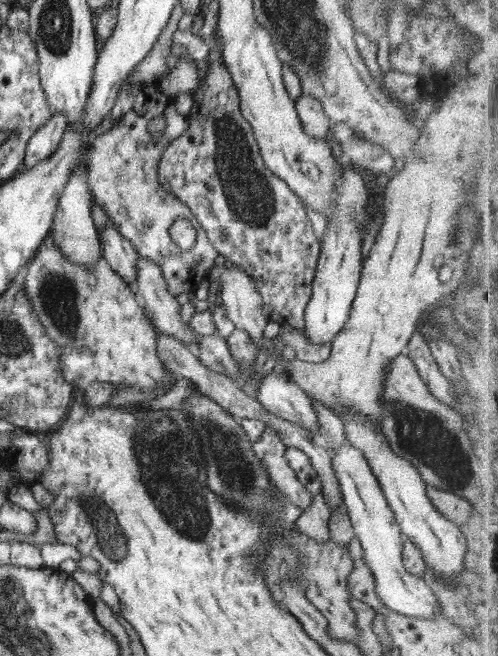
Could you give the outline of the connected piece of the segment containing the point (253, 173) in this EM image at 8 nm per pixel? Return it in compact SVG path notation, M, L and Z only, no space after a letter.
M217 29L213 32L215 46L211 48L208 55L208 64L202 66L202 78L198 91L192 94L194 100L193 107L187 117L189 126L188 130L184 132L184 135L173 140L162 153L157 175L159 181L163 184L164 190L170 192L172 196L176 196L180 202L183 202L194 213L194 216L198 219L201 228L204 230L208 240L213 244L213 247L222 254L227 260L233 262L234 265L240 265L252 278L256 281L257 291L260 293L263 302L263 315L268 318L269 321L278 323L286 323L295 329L305 329L305 308L307 302L310 300L312 294L312 285L315 277L317 260L319 257L319 250L321 243L318 242L313 226L310 219L306 216L306 209L300 204L300 199L290 187L279 176L276 176L265 164L259 149L258 143L254 138L254 134L250 124L244 119L241 113L240 96L232 77L230 77L230 71L226 68L226 64L223 58L222 45L220 45L220 34Z

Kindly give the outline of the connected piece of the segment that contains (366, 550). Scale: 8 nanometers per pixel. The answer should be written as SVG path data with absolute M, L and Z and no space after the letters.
M344 445L333 450L331 463L335 477L339 480L343 503L349 514L354 533L363 550L365 564L375 579L378 599L390 609L406 617L430 620L436 614L444 614L432 589L421 576L414 576L405 570L402 561L404 535L396 522L382 492L381 484L373 476L371 468L360 450Z

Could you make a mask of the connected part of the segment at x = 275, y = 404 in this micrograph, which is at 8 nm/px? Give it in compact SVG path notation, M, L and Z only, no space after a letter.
M266 370L258 385L257 400L278 418L301 424L311 434L320 428L312 401L285 372Z

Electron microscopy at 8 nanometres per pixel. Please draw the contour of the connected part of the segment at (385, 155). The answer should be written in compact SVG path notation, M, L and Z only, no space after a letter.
M332 123L329 128L333 137L342 147L344 158L353 165L375 174L391 174L398 167L398 161L387 148L355 138L354 131L344 123Z

